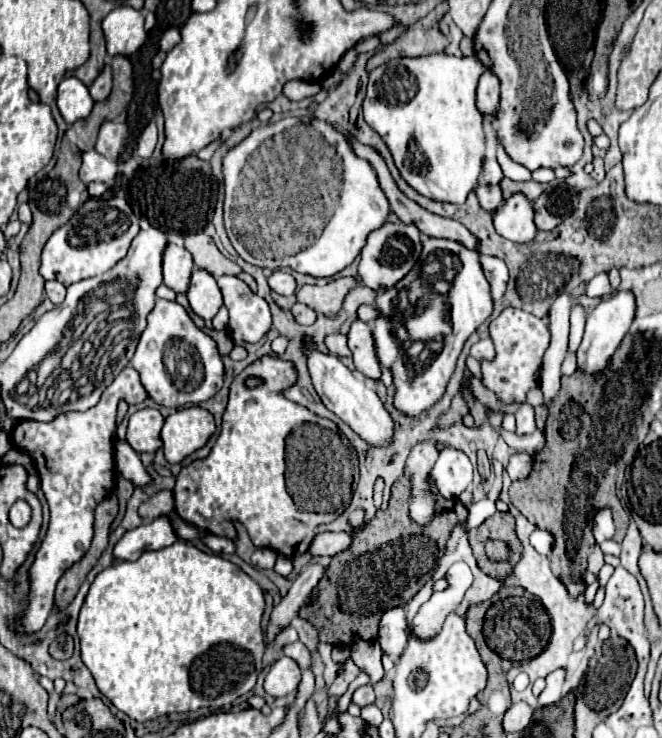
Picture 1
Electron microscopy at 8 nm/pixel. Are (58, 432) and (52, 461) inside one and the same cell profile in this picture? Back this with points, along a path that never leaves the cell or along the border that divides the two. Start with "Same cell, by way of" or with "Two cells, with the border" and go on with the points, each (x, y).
Same cell, by way of (52, 447)

